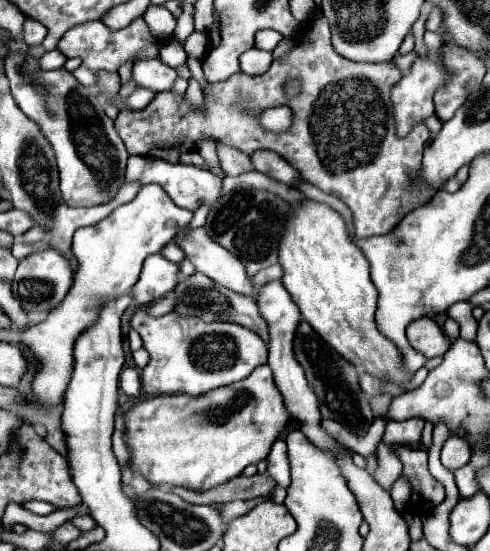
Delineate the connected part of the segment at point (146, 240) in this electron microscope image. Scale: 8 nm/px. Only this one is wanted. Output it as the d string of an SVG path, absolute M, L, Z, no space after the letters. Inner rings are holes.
M145 184L131 202L117 206L115 214L111 212L99 224L75 232L73 254L79 260L79 270L69 294L43 322L29 326L21 334L21 342L31 348L37 360L41 360L41 370L33 380L33 396L39 406L55 406L63 400L63 392L67 390L73 372L73 344L77 334L97 320L101 304L129 292L139 278L143 260L149 254L161 252L179 228L189 226L191 218L193 212L175 206L159 184Z

